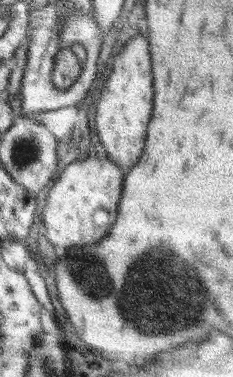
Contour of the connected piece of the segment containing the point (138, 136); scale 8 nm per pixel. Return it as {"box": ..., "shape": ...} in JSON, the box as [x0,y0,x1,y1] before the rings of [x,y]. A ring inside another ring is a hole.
{"box":[96,34,155,172],"shape":[[[141,34],[130,38],[119,56],[115,56],[117,60],[99,96],[96,125],[101,144],[104,146],[102,153],[125,172],[141,158],[145,148],[149,120],[151,120],[155,92],[153,92],[149,56],[151,56],[149,42]]]}

